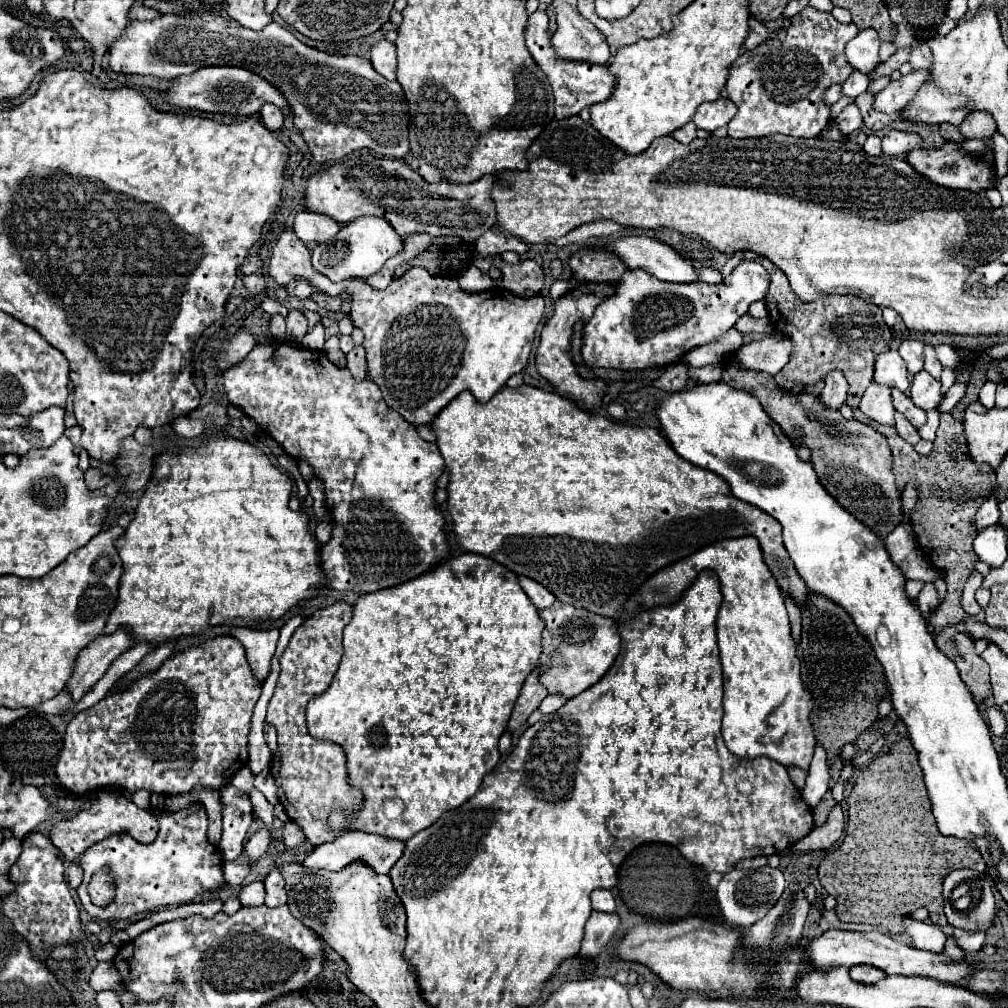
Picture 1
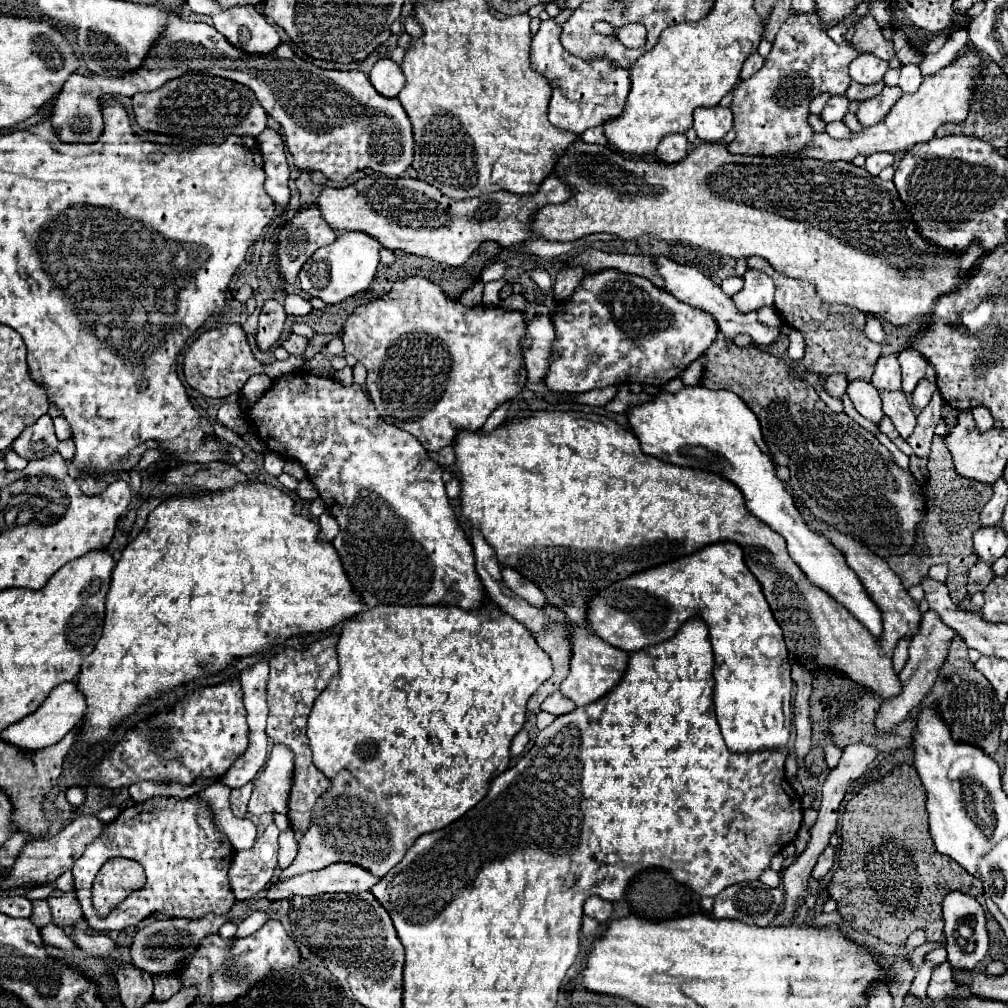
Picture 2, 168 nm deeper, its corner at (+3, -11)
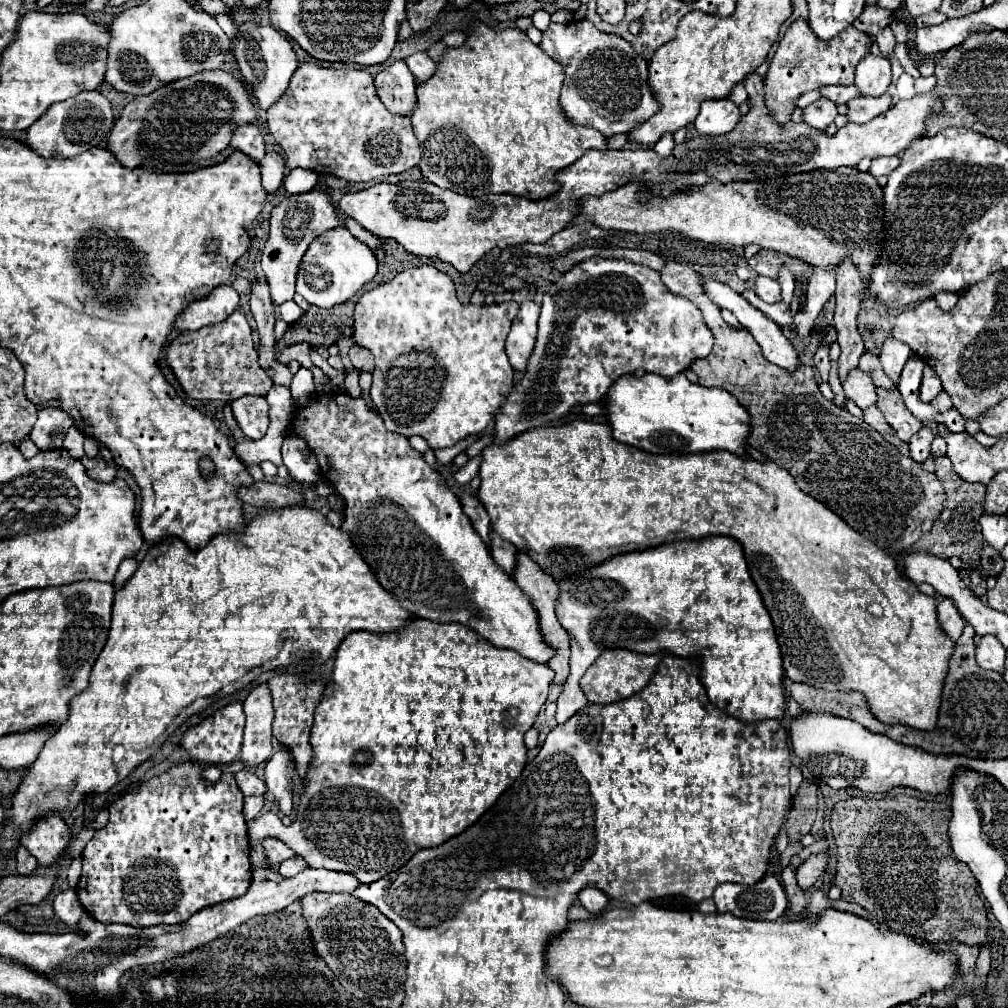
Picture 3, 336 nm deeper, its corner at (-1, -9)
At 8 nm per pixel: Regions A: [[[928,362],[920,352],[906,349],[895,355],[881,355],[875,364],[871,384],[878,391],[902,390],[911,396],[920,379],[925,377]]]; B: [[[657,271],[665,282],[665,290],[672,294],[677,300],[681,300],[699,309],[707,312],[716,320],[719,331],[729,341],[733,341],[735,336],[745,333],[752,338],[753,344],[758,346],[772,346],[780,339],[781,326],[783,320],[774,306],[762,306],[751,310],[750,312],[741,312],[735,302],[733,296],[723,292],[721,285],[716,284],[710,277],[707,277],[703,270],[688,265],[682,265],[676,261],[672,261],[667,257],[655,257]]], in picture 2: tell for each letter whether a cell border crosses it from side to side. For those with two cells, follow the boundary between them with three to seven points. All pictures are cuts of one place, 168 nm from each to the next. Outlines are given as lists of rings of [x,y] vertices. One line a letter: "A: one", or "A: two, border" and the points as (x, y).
A: two, border (897, 355), (900, 372), (902, 389)
B: one

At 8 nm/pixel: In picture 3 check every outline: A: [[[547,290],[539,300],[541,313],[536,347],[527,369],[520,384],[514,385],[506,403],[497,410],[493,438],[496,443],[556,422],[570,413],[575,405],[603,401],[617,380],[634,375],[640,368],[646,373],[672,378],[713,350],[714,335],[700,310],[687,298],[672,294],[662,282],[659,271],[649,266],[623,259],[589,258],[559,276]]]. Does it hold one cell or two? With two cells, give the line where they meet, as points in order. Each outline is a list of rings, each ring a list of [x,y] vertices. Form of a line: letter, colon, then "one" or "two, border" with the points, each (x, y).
A: one

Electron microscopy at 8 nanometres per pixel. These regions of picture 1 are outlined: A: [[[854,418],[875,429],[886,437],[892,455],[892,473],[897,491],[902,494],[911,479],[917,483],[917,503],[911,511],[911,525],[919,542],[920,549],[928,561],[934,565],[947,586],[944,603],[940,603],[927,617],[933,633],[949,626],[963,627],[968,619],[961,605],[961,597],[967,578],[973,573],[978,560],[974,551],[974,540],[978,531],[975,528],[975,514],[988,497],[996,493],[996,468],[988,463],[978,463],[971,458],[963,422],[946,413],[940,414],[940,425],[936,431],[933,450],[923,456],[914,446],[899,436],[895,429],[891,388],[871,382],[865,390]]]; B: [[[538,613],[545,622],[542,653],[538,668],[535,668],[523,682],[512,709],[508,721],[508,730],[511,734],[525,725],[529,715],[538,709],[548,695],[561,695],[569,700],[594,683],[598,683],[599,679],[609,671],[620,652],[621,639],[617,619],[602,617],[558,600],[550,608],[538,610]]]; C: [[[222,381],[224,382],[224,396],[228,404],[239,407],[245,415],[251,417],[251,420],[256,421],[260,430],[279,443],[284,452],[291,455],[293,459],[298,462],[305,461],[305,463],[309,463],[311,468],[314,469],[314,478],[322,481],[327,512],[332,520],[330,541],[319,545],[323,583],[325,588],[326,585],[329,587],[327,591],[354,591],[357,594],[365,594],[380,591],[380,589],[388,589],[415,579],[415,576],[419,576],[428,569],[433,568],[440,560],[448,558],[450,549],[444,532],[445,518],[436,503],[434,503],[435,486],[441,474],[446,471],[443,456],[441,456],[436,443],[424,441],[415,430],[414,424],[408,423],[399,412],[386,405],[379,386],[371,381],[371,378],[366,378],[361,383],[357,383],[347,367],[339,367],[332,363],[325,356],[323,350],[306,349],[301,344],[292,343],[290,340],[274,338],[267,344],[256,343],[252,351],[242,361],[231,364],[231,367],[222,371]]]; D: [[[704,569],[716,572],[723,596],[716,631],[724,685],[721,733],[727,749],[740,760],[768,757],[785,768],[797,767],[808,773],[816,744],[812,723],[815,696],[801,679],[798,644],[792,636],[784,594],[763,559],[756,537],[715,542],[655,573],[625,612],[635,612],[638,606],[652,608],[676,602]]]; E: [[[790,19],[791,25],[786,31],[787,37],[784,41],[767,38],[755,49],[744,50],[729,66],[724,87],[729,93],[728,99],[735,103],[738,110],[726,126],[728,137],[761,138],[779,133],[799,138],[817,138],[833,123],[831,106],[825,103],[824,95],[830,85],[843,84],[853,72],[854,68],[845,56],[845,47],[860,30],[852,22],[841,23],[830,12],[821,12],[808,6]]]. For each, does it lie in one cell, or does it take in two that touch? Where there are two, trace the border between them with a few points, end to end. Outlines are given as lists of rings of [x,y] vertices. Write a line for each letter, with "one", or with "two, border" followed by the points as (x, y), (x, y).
A: two, border (858, 409), (872, 420), (894, 426)
B: two, border (538, 668), (540, 669), (537, 678), (538, 682), (548, 694)
C: one
D: one
E: one

